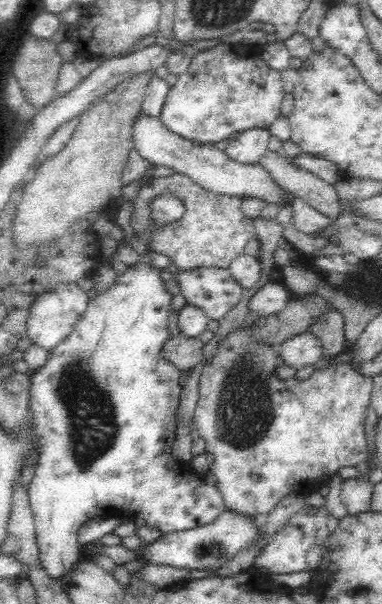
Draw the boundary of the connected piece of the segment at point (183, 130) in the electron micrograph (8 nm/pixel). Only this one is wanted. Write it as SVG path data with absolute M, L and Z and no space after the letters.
M219 43L213 48L199 51L191 61L187 72L178 74L178 79L170 86L160 119L163 125L173 134L199 143L215 144L228 139L235 132L243 132L250 128L264 128L273 124L281 116L281 101L284 86L280 71L271 69L261 56L261 45Z

